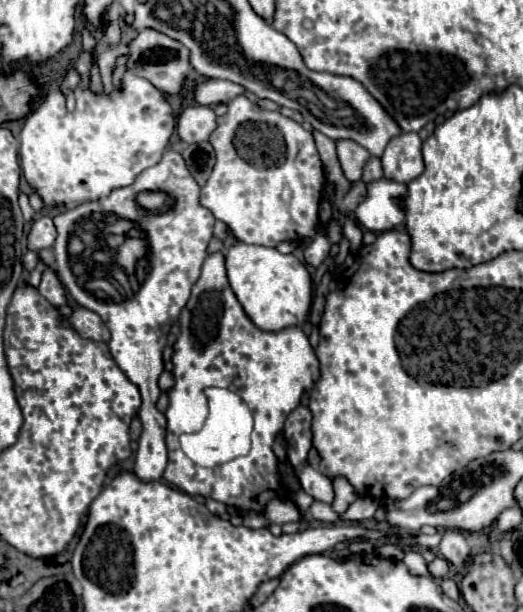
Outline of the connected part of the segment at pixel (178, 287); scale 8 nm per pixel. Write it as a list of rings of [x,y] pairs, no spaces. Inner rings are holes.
[[[168,149],[158,165],[152,169],[146,169],[130,187],[116,189],[116,193],[110,193],[104,201],[94,201],[88,205],[80,205],[72,211],[64,211],[54,217],[54,225],[58,229],[58,237],[54,243],[54,255],[56,255],[56,269],[62,285],[70,293],[70,297],[98,313],[104,321],[104,325],[110,329],[110,341],[108,349],[114,357],[114,361],[120,365],[120,369],[128,375],[132,383],[138,385],[142,393],[142,407],[140,407],[140,421],[142,421],[142,435],[138,441],[136,461],[132,473],[144,481],[158,481],[166,469],[168,463],[168,451],[166,451],[166,417],[156,409],[156,401],[160,397],[158,377],[164,369],[162,365],[162,349],[166,345],[166,333],[170,325],[178,319],[182,307],[186,305],[190,297],[190,289],[200,277],[202,263],[206,261],[206,247],[212,239],[214,229],[214,217],[208,209],[200,207],[198,203],[200,187],[194,181],[194,177],[188,173],[188,167],[178,151]],[[140,191],[168,191],[168,195],[174,199],[174,207],[166,213],[150,213],[146,209],[140,209],[136,205],[136,195]],[[92,213],[114,213],[122,219],[136,221],[136,215],[140,215],[140,225],[144,225],[148,233],[148,271],[144,271],[144,277],[136,277],[136,285],[130,283],[130,277],[118,279],[118,283],[110,283],[108,279],[96,279],[92,275],[84,277],[78,267],[72,267],[72,257],[68,253],[68,243],[74,227],[78,221]]]

